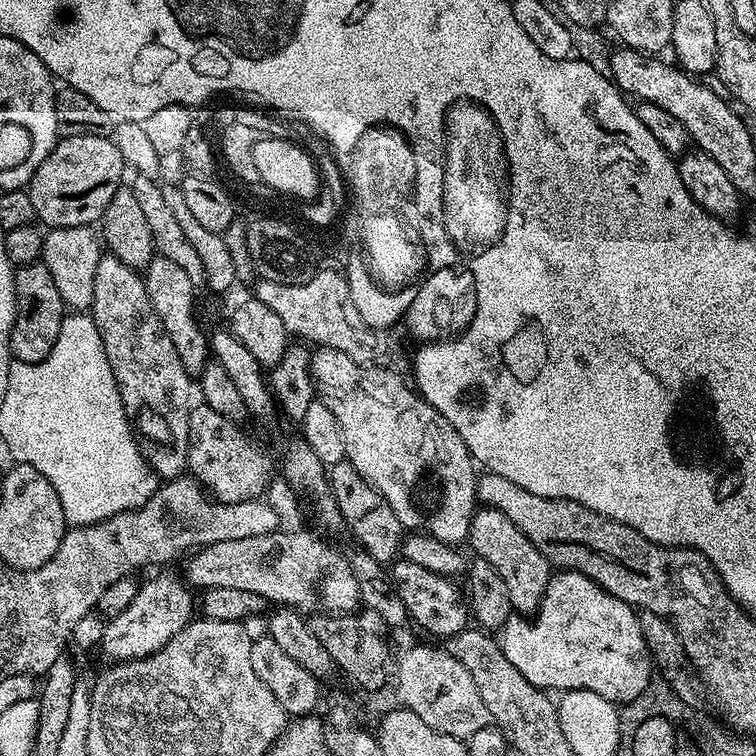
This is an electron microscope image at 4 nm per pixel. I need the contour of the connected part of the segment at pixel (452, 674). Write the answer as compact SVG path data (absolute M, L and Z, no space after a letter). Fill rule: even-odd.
M416 644L406 649L400 656L400 665L397 668L395 665L394 684L395 680L399 703L418 714L418 718L434 730L467 741L468 737L478 734L478 730L489 727L486 702L482 702L482 694L478 694L478 686L474 686L470 670L466 670L466 666L462 666L462 662L443 647Z

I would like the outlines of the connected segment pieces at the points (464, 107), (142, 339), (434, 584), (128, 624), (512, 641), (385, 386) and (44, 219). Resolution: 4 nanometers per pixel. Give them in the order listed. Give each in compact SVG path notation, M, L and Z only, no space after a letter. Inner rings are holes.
M461 100L448 109L448 115L444 117L444 210L442 213L442 228L447 238L460 240L460 244L480 244L486 246L496 232L500 232L500 220L504 220L504 212L500 212L500 192L496 192L496 180L500 180L500 172L506 167L506 145L501 136L494 118L480 104L472 100Z
M101 255L95 270L90 315L98 326L98 334L102 334L102 346L106 350L110 370L114 370L114 382L124 403L124 413L128 415L132 435L136 437L136 445L139 446L144 461L157 477L181 475L188 466L188 414L194 400L194 380L184 368L182 358L178 358L174 343L167 337L158 314L149 302L143 277L114 255Z
M400 558L391 565L390 579L396 589L398 598L408 611L409 621L417 624L424 632L432 636L447 638L469 627L470 609L463 591L456 589L455 579L434 574L434 570L426 570L422 566L414 566L414 562Z
M156 576L145 584L141 583L134 594L134 602L130 602L130 606L126 606L122 614L111 617L105 623L104 636L99 642L99 647L104 648L109 661L143 660L145 656L152 656L160 648L164 648L166 642L170 642L170 638L174 638L174 634L178 634L178 630L185 628L194 618L194 596L192 600L188 590L190 591L189 585L183 579L175 580L172 576Z
M557 571L548 583L546 594L534 615L529 618L522 614L509 620L499 633L500 648L508 653L518 674L522 674L522 678L526 678L526 682L530 682L535 688L568 690L573 687L572 679L576 676L576 644L572 641L572 632L568 628L584 628L584 690L600 694L602 698L619 706L637 698L646 689L654 675L654 665L642 638L642 630L638 627L637 613L630 610L629 605L621 604L618 598L607 595L604 589L597 588L593 580L577 572Z
M317 347L312 352L310 370L315 395L338 418L344 443L344 459L353 464L358 474L390 504L390 509L397 516L404 530L425 532L446 544L460 546L467 541L468 527L472 521L476 499L476 481L478 468L466 442L411 387L404 385L404 380L388 366L365 366L354 362L342 350Z
M104 134L66 136L57 139L50 154L34 170L26 185L30 202L34 202L36 220L49 229L86 228L101 219L106 206L122 187L120 179L126 163L114 140ZM44 223L44 224L43 224Z

